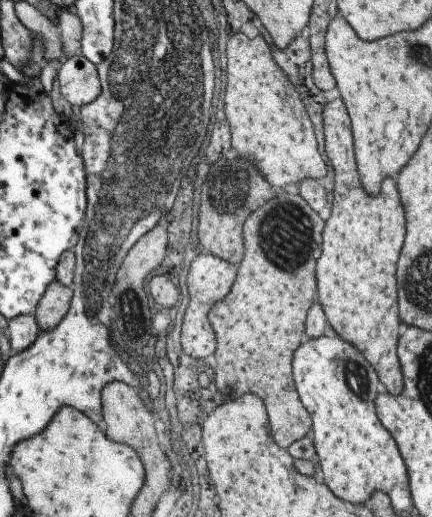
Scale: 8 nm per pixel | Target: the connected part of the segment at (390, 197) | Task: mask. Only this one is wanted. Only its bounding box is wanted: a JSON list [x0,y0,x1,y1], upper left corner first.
[315,99,403,395]

